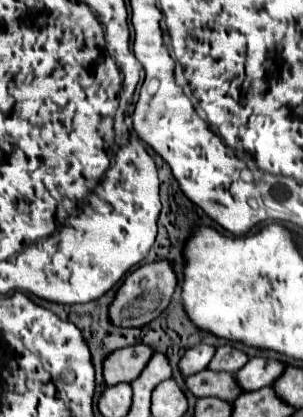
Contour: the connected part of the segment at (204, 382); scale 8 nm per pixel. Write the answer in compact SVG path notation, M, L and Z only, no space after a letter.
M204 369L196 375L190 375L186 385L196 397L220 397L224 401L234 401L242 393L236 377L226 371Z

